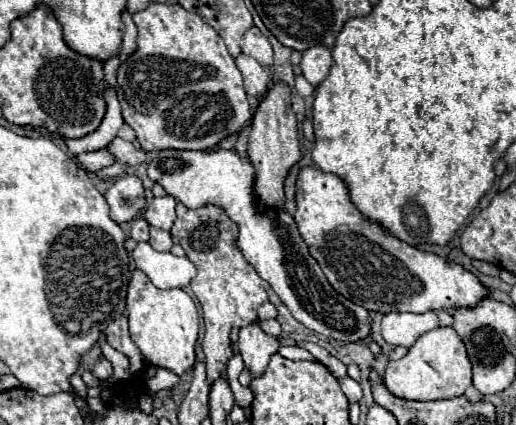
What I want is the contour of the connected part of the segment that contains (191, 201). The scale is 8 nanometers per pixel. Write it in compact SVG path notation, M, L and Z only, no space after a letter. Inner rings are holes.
M157 151L149 163L149 179L163 185L167 195L181 201L189 209L215 205L239 227L237 247L253 265L257 275L265 279L293 317L307 329L343 343L363 341L371 331L369 311L339 295L323 275L319 263L309 255L309 247L299 235L295 219L279 207L259 209L255 197L255 169L235 151Z

